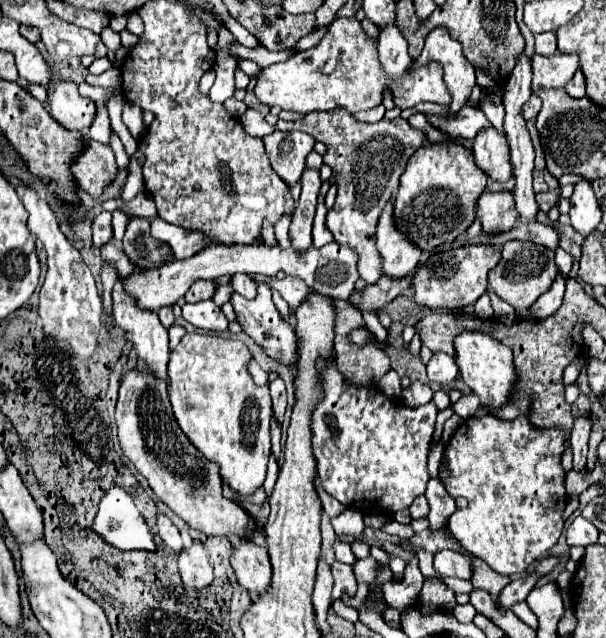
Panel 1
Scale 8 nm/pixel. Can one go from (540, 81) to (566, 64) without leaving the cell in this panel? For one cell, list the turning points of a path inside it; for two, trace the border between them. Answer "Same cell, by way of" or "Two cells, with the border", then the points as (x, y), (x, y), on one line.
Same cell, by way of (553, 74)

